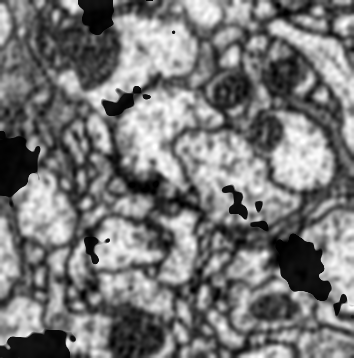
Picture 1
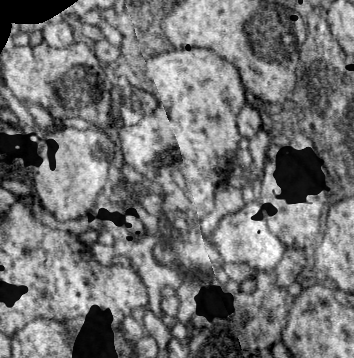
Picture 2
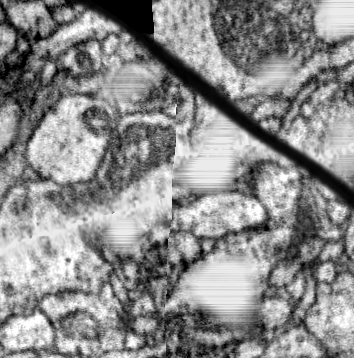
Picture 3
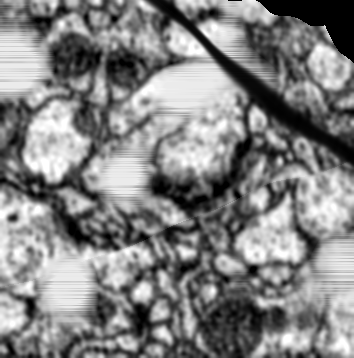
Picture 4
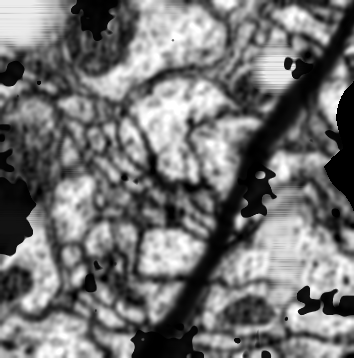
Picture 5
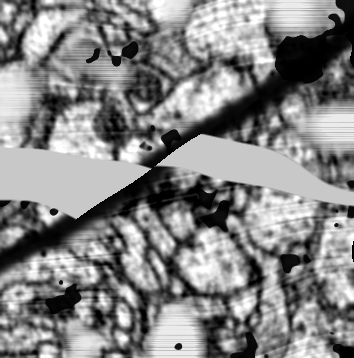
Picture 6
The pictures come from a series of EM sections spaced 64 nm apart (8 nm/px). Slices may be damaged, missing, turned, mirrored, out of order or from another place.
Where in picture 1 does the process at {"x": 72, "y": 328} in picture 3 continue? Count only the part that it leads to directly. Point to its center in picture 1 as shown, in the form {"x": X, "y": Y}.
{"x": 283, "y": 303}

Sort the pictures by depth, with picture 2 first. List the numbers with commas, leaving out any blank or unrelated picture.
2, 4, 6, 1, 5, 3

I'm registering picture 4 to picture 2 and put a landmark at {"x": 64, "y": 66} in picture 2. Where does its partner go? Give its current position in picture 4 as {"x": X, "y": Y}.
{"x": 53, "y": 35}

